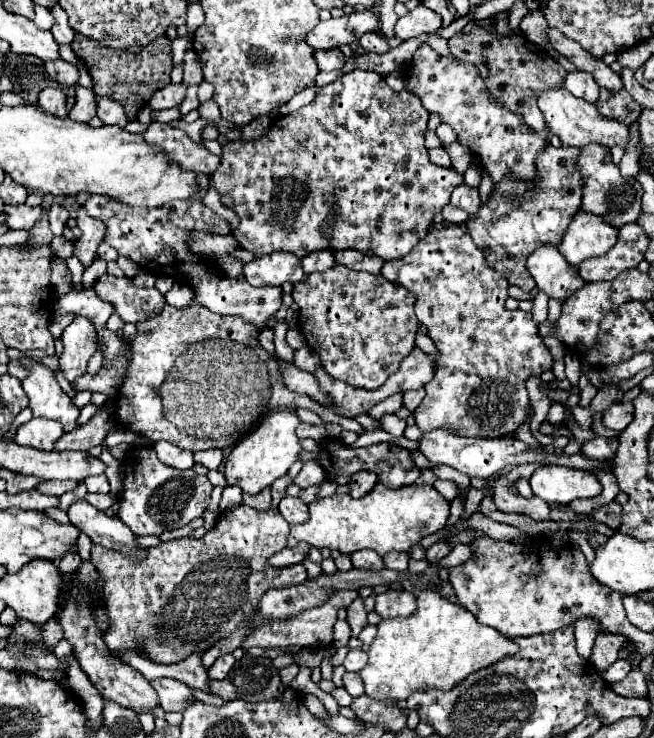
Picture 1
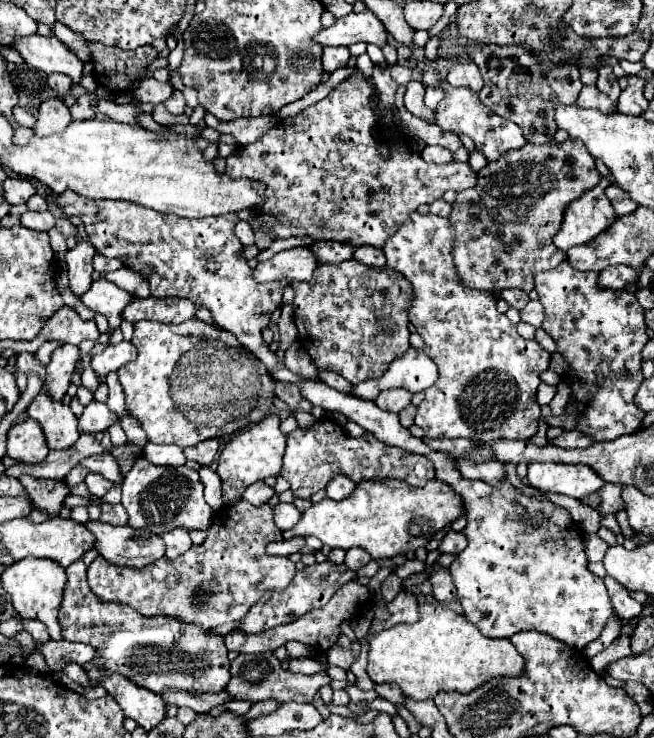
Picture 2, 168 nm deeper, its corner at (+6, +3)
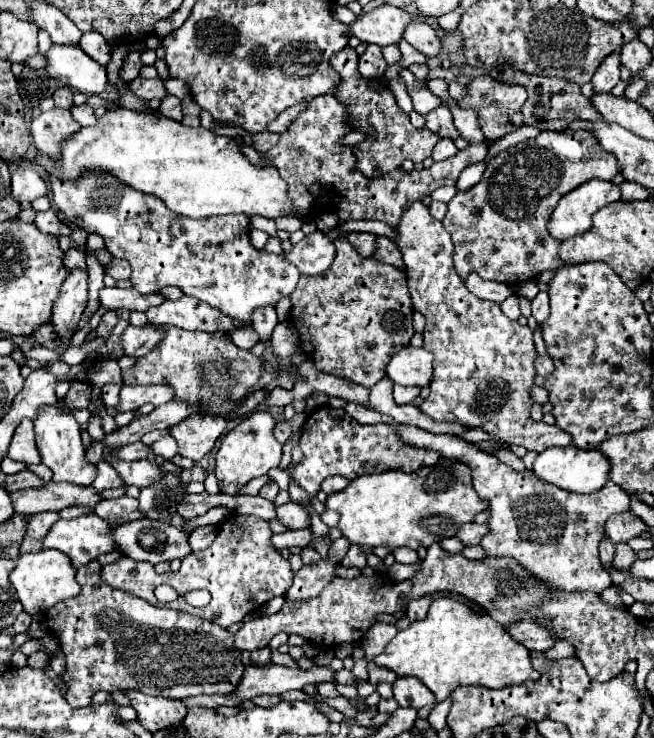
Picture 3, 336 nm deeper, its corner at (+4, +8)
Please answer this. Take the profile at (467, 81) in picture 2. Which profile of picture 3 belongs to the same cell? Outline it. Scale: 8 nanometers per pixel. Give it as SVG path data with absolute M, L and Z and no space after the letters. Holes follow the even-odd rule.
M480 75L466 85L466 95L456 101L458 101L460 109L472 109L478 113L478 123L482 125L486 139L498 139L510 131L516 131L522 125L520 107L526 101L526 89L520 85L504 85L504 83L496 81L492 75ZM492 125L502 125L500 133L498 133L498 129L490 129Z

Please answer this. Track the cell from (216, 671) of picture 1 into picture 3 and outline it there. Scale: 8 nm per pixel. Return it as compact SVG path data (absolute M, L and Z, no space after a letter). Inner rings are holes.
M98 561L80 567L76 579L82 587L80 595L58 603L48 609L48 613L44 613L44 621L50 633L60 641L60 647L66 657L66 673L62 675L62 679L68 691L64 693L64 697L72 707L90 705L96 691L112 693L124 689L138 689L146 695L184 699L190 695L230 693L242 679L246 667L240 661L240 651L234 647L232 633L228 633L224 627L212 625L212 621L204 621L202 617L194 617L184 611L158 609L148 601L120 589L114 591L112 587L102 583Z

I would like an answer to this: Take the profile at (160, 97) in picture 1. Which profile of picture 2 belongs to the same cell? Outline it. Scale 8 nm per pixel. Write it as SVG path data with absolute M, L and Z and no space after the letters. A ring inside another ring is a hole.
M142 78L134 88L134 98L142 104L162 104L166 102L166 98L170 98L170 94L172 88L154 78Z

